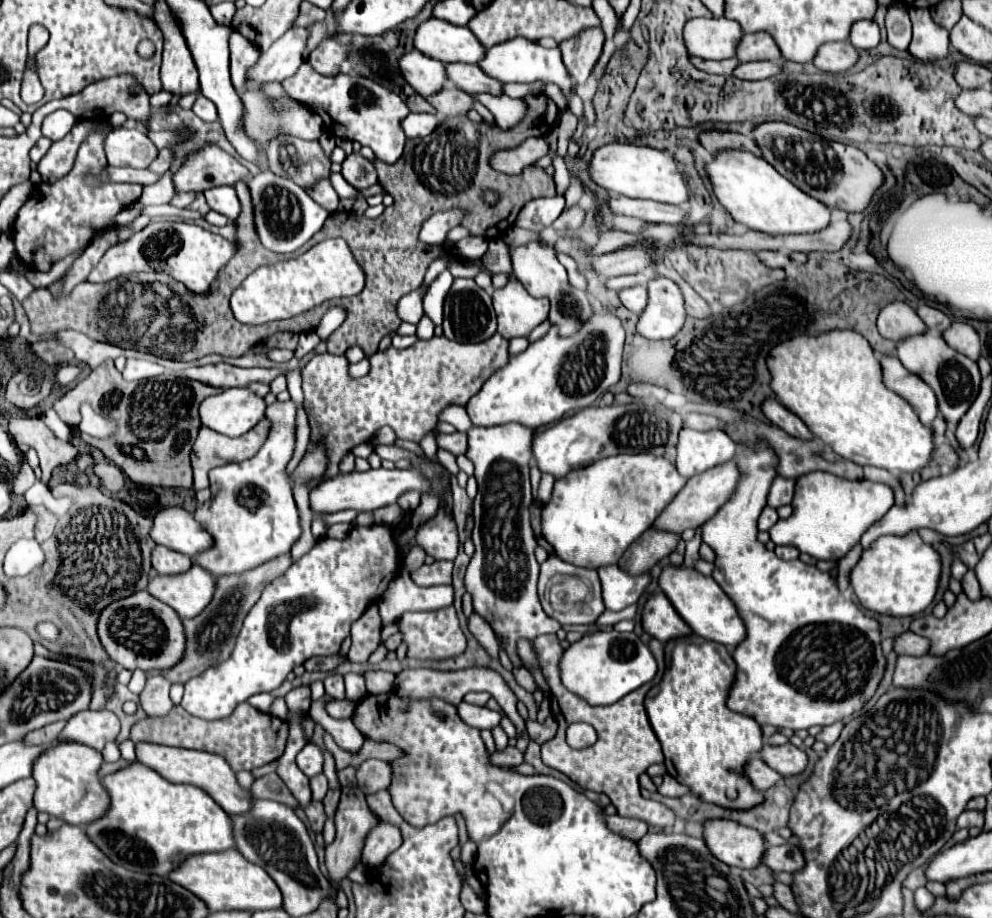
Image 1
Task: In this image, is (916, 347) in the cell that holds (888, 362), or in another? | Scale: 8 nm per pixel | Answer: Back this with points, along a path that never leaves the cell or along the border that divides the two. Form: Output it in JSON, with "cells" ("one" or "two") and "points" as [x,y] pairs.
{"cells":"two","points":[[894,355],[900,359],[900,362],[910,372],[917,374],[932,388],[938,401],[939,414]]}

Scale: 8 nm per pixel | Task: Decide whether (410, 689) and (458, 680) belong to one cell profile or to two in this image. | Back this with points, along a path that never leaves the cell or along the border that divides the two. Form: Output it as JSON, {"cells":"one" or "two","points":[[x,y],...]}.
{"cells":"one","points":[[433,685]]}

